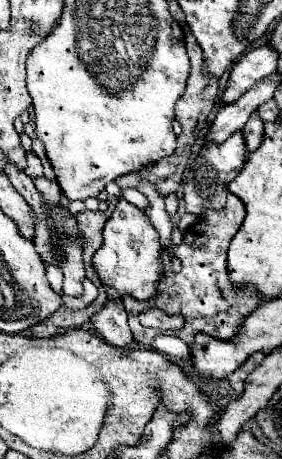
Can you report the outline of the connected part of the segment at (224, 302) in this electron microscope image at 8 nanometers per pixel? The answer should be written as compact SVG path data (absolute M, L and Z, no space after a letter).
M229 192L227 206L223 210L207 210L203 220L187 228L181 244L171 244L167 250L161 250L161 256L173 254L181 260L183 266L179 272L167 270L163 274L163 278L157 284L157 296L153 296L151 300L135 300L133 296L127 296L123 300L135 342L152 344L154 338L162 333L139 324L137 316L147 306L157 306L171 314L183 314L185 326L177 332L177 336L189 346L193 344L193 336L197 332L205 332L215 338L233 338L233 318L243 318L243 312L251 312L261 302L259 292L251 288L235 288L235 284L231 284L227 276L227 246L235 236L235 226L241 226L237 214L245 214L245 204Z

